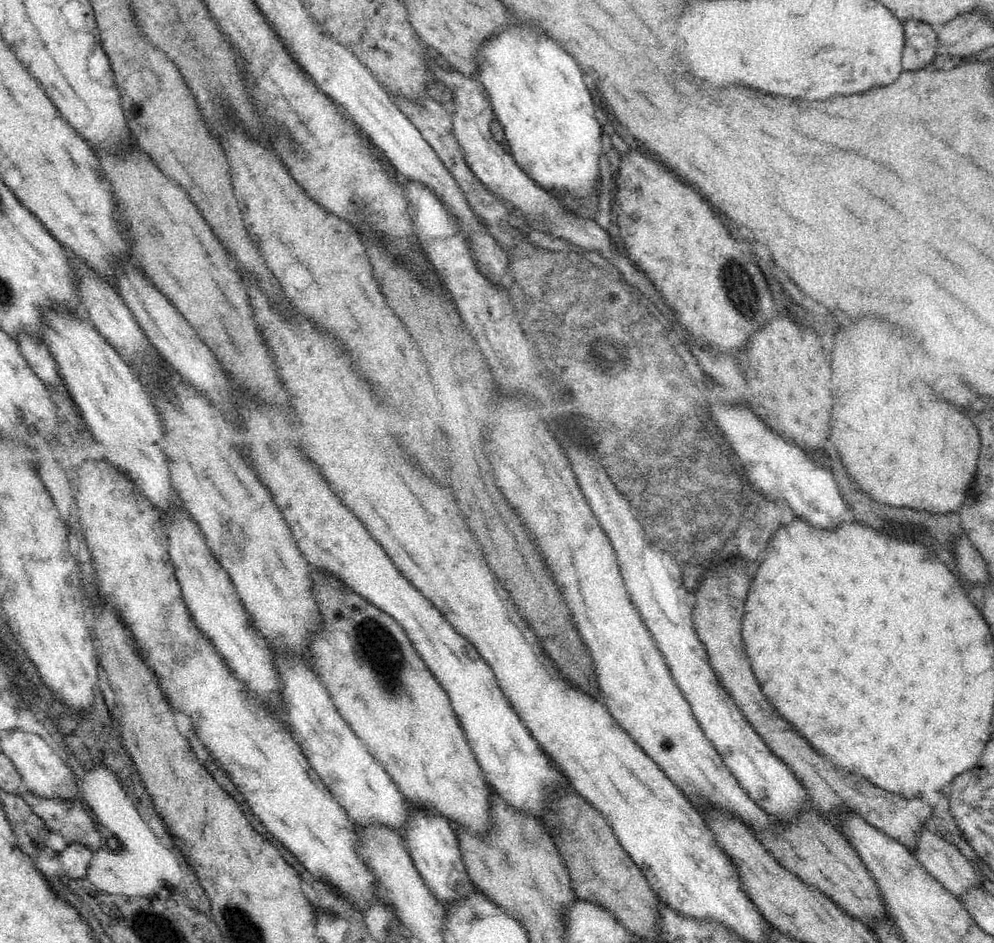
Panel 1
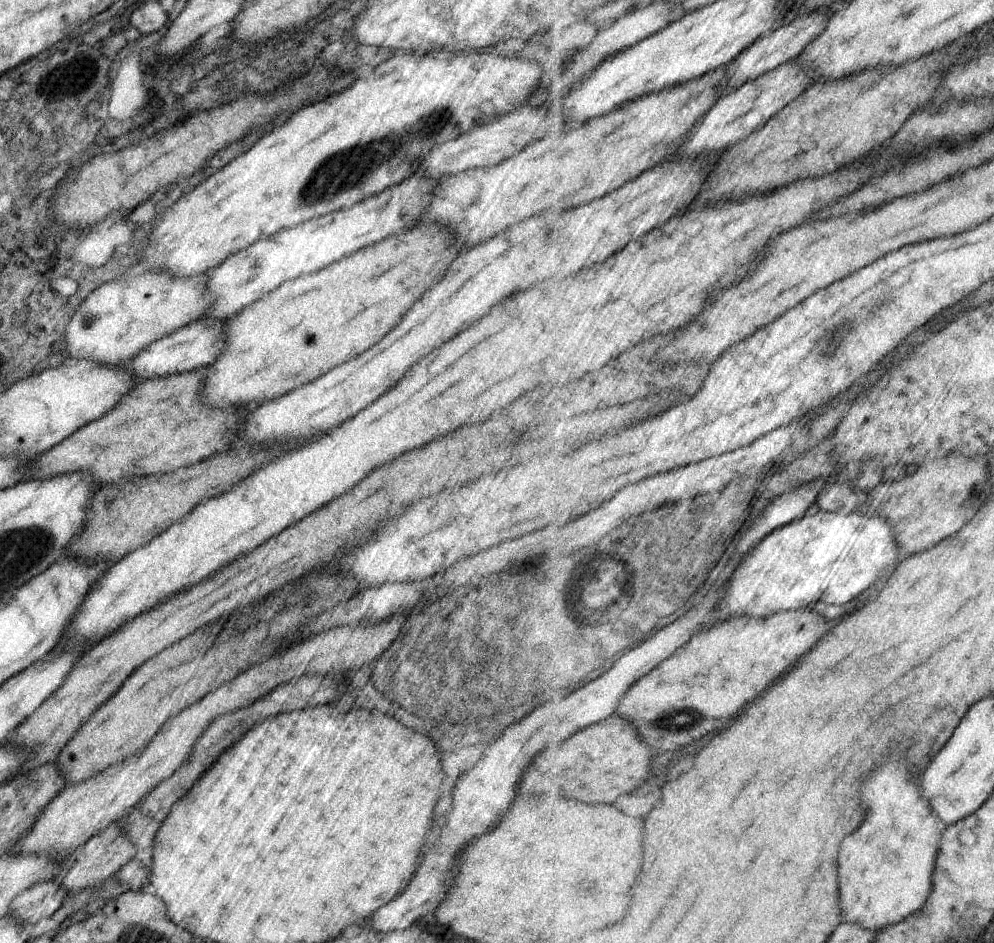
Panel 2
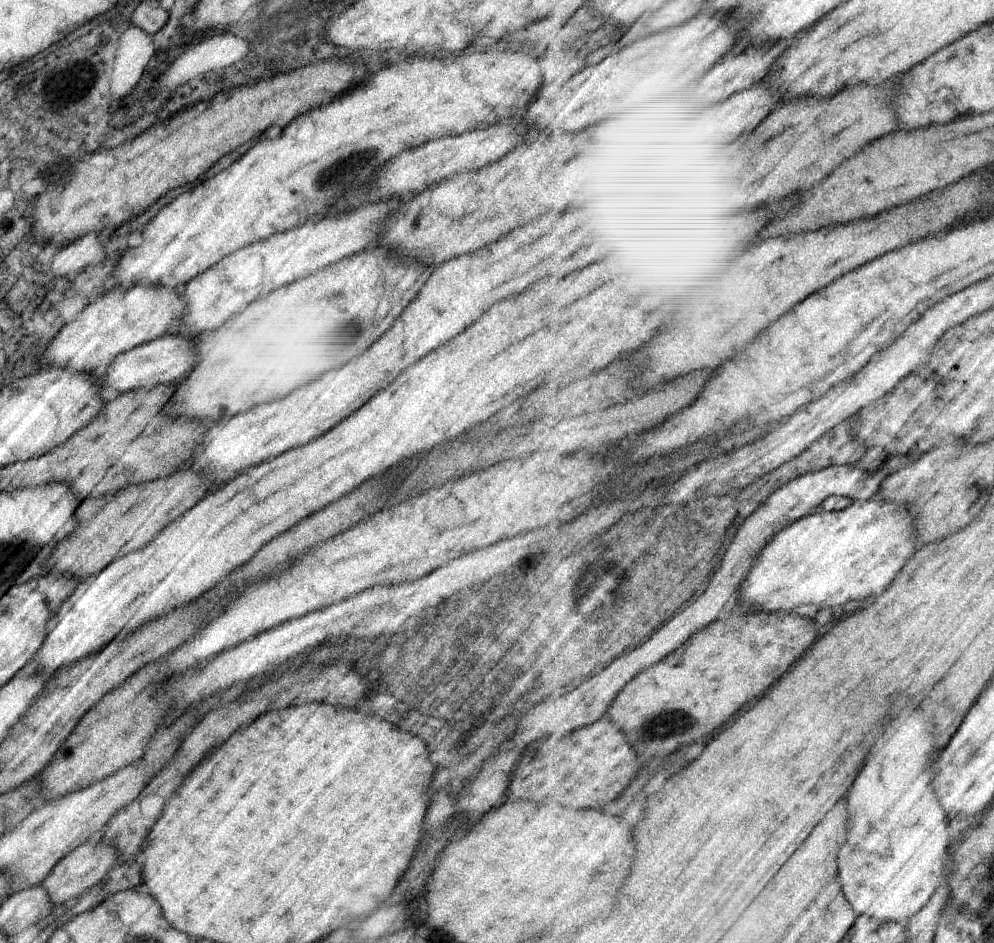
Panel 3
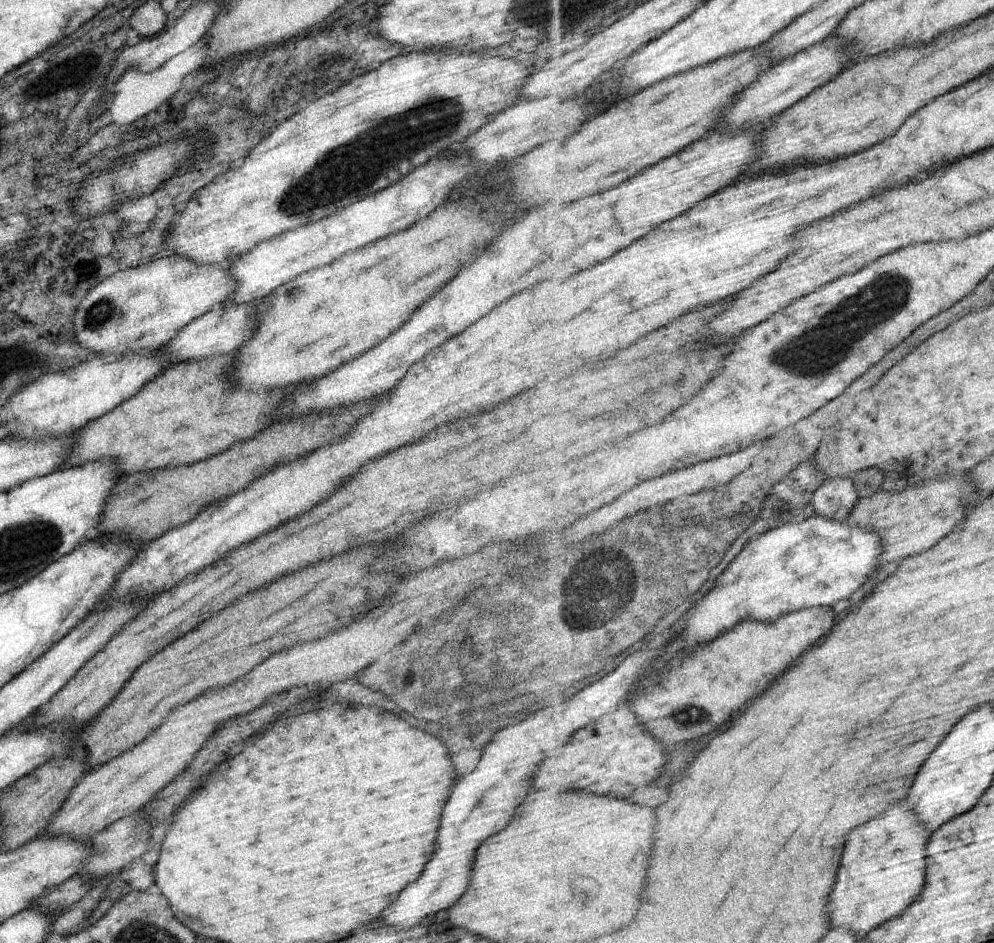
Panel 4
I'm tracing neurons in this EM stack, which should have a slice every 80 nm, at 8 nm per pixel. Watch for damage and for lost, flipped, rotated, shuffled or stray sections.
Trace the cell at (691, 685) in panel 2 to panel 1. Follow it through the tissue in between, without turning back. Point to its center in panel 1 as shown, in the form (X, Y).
(717, 290)

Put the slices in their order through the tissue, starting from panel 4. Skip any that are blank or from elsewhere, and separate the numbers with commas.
4, 2, 3, 1

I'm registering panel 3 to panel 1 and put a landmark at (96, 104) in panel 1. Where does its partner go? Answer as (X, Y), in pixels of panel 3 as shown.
(900, 106)

